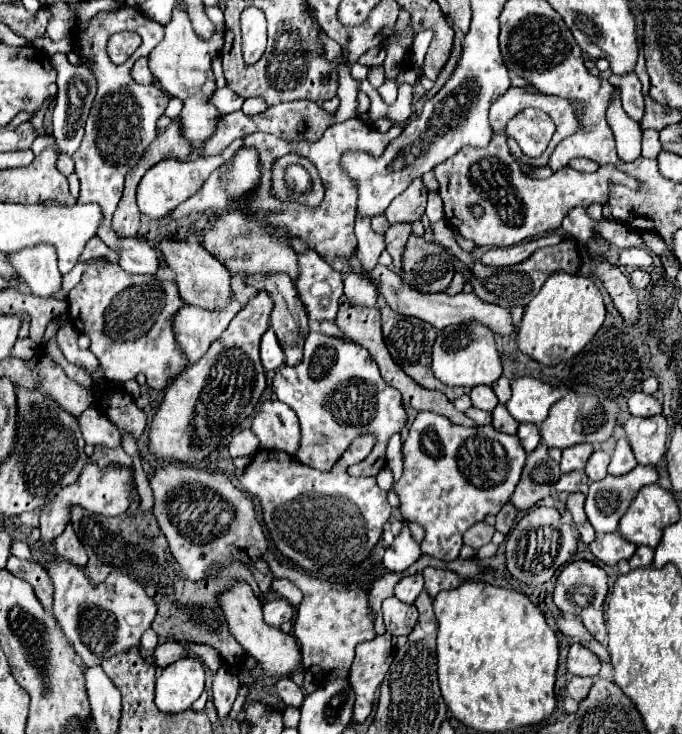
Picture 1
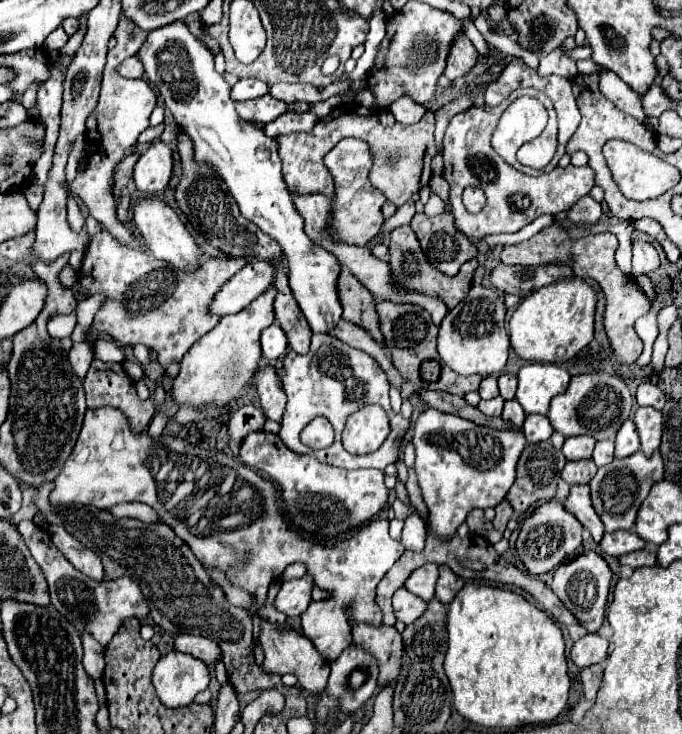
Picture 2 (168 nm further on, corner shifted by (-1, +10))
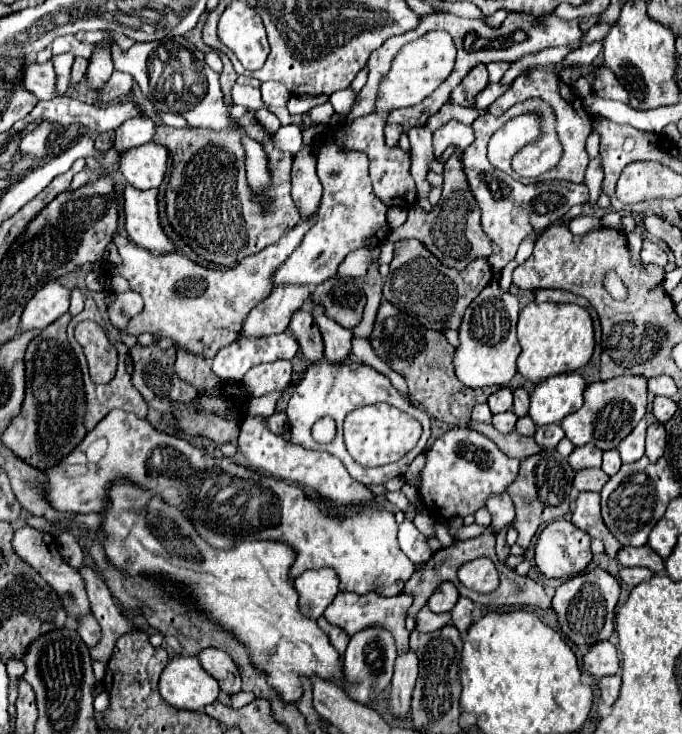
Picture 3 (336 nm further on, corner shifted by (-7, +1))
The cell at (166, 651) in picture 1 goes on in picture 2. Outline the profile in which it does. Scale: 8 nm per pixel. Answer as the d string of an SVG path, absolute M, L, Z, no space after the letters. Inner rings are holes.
M182 634L174 640L174 650L178 652L188 652L200 660L204 660L206 664L212 664L216 660L222 658L222 650L218 648L218 644L210 638L204 636L190 636L190 634Z

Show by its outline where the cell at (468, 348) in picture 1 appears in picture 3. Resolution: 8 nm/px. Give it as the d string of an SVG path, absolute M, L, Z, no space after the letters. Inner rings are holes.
M492 281L466 309L460 333L460 347L456 349L454 369L458 379L472 389L488 385L506 385L516 375L516 359L520 345L516 339L518 321L518 299L512 293L500 289L498 281Z

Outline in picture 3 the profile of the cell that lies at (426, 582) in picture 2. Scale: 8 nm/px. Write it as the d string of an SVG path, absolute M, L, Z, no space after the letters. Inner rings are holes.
M442 583L442 585L434 591L432 599L428 601L428 609L434 611L434 613L448 613L448 611L452 611L452 607L456 605L458 597L460 597L460 595L458 595L458 591L456 591L456 587L454 587L452 583Z

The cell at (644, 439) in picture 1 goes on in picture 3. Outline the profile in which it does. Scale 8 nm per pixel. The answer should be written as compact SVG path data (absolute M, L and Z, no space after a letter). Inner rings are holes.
M652 423L646 433L646 457L656 463L666 451L666 431L662 423Z

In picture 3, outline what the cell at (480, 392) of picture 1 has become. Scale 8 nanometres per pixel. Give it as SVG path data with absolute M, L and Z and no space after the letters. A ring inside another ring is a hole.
M502 387L500 391L492 393L490 399L488 399L488 405L494 413L504 413L504 411L510 411L512 409L512 389L508 387Z

